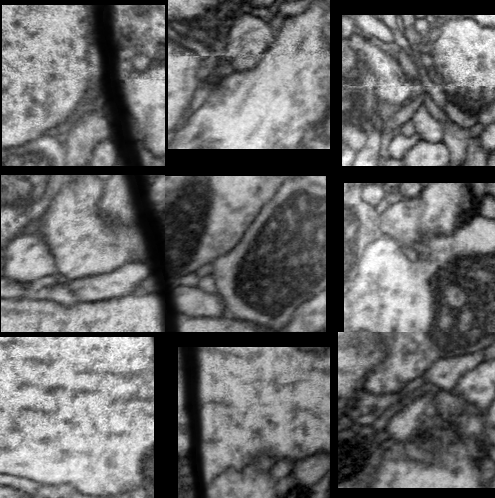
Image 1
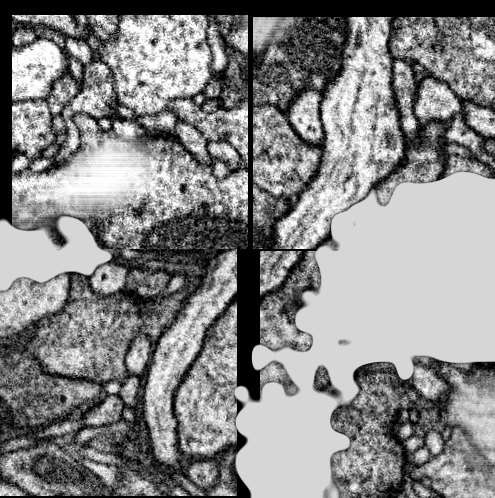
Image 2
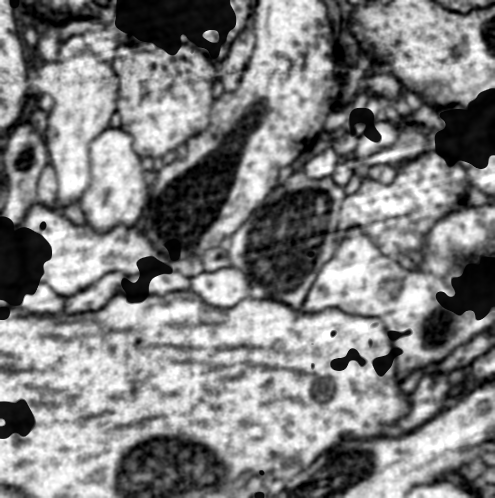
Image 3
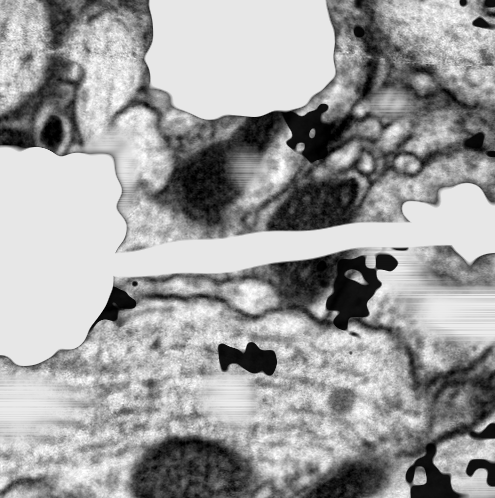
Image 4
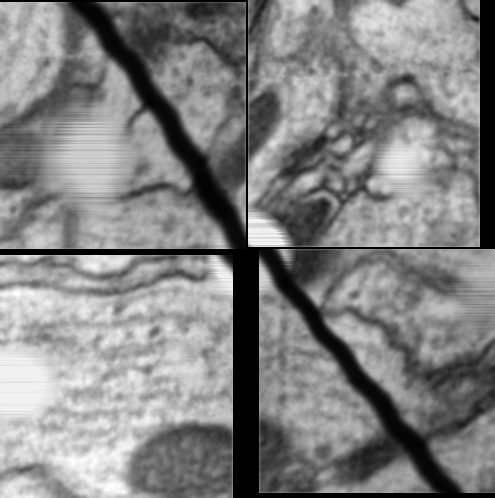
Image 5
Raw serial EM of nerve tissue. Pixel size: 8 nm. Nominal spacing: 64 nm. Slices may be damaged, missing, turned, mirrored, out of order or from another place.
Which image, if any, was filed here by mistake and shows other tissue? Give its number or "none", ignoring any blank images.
2

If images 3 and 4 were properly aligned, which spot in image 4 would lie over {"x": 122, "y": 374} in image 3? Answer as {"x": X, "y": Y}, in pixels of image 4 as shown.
{"x": 141, "y": 373}

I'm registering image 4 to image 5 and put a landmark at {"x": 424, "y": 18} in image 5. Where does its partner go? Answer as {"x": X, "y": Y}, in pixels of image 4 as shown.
{"x": 446, "y": 13}

